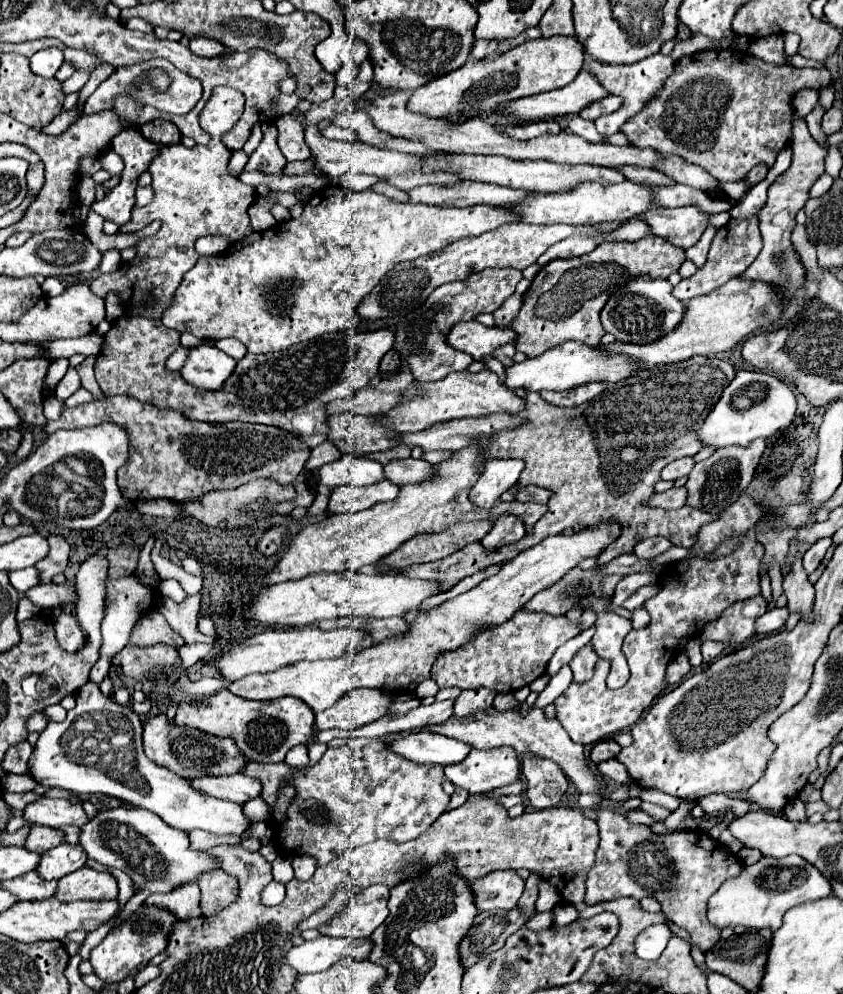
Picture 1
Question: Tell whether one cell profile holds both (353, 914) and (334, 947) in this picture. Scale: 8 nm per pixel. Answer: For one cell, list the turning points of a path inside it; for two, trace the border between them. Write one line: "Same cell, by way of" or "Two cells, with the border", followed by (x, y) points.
Two cells, with the border (322, 935), (332, 937), (347, 937), (352, 939), (370, 939)

